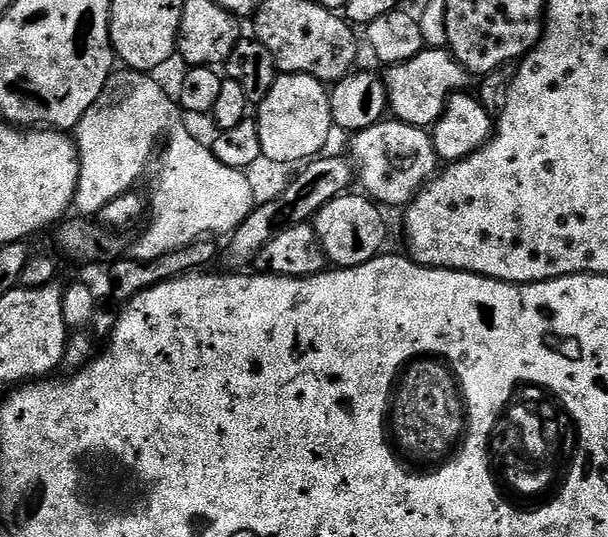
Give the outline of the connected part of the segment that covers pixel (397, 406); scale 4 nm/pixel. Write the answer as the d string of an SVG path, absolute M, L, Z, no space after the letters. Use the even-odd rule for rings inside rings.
M415 359L409 362L399 376L392 394L392 404L388 410L388 425L392 430L393 444L403 454L406 452L414 461L441 462L464 437L464 402L460 396L455 374L438 359Z

